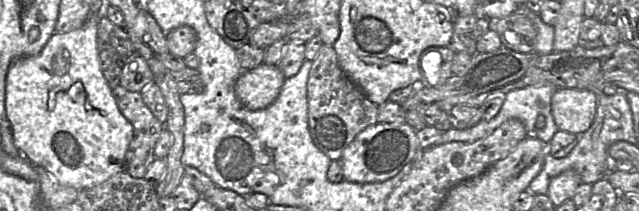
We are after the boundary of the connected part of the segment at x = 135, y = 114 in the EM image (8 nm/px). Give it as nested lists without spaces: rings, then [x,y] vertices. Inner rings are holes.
[[[118,85],[113,89],[121,113],[133,125],[133,139],[125,156],[124,170],[134,178],[144,178],[147,168],[155,159],[154,148],[164,124],[144,103],[141,92]]]

